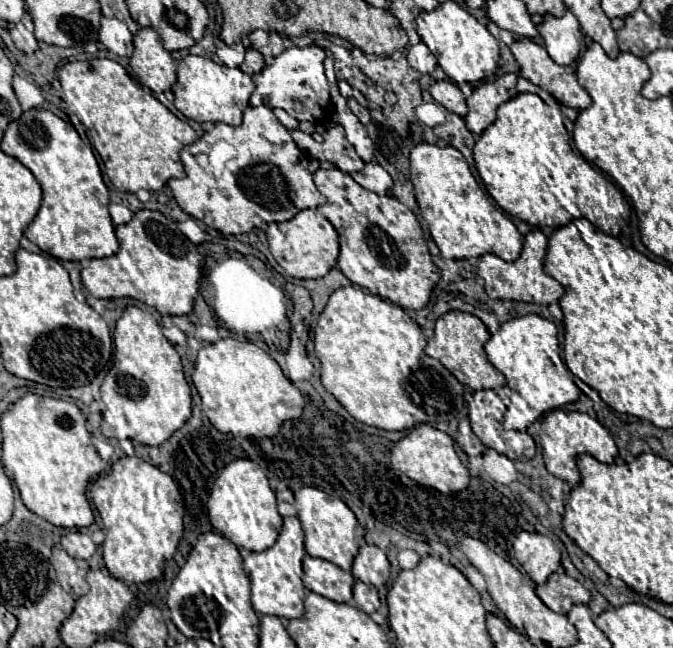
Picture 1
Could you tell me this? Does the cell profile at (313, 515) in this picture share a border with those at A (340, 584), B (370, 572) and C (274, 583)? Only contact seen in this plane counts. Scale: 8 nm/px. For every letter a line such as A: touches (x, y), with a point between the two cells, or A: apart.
A: touches (331, 563)
B: touches (355, 556)
C: touches (304, 535)

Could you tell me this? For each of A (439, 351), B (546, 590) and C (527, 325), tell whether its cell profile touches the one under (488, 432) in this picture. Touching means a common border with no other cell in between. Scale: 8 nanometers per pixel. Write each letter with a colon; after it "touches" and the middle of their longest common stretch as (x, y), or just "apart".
A: touches (487, 388)
B: apart
C: touches (507, 428)

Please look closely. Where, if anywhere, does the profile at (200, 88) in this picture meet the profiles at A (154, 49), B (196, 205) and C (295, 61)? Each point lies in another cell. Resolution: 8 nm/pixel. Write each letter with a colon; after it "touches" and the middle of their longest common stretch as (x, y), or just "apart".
A: touches (176, 76)
B: touches (229, 123)
C: touches (253, 88)

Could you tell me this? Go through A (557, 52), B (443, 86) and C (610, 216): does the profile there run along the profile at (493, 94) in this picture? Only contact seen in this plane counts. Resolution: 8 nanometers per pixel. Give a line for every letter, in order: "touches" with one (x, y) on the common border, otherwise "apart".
A: apart
B: touches (467, 108)
C: touches (496, 114)

